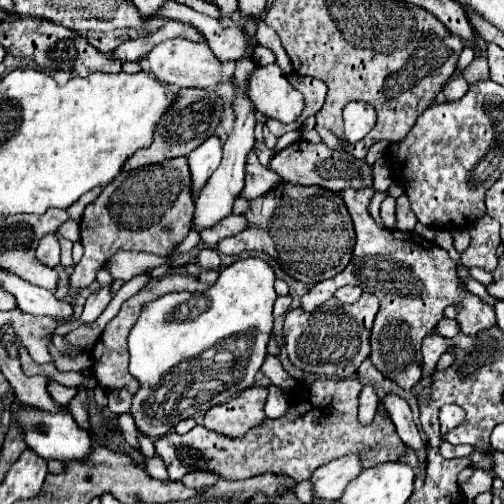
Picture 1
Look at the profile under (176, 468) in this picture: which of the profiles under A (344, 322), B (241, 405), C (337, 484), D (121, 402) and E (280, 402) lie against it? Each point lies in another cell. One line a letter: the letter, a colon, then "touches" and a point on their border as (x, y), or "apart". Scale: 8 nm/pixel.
A: touches (336, 377)
B: touches (230, 435)
C: touches (336, 459)
D: apart
E: touches (283, 414)

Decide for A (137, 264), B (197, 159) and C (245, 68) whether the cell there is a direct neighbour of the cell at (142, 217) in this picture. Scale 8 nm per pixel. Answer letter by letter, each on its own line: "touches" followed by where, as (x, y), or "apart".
A: touches (135, 251)
B: touches (190, 178)
C: touches (194, 212)

